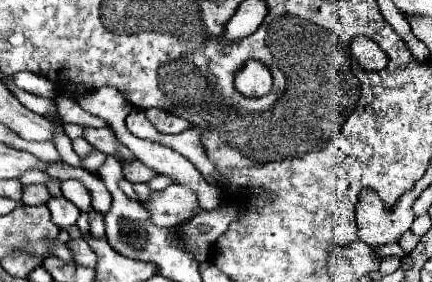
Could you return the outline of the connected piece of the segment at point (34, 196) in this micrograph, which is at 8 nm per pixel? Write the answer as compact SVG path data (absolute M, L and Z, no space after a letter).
M31 184L31 186L23 186L23 202L27 206L39 206L45 204L51 198L49 190L43 184Z

